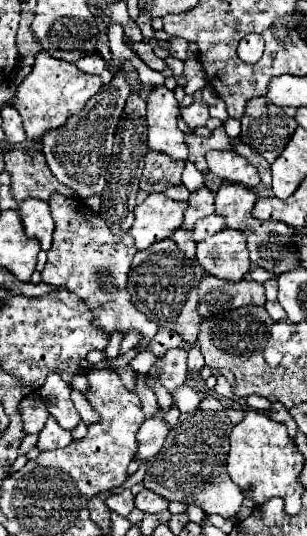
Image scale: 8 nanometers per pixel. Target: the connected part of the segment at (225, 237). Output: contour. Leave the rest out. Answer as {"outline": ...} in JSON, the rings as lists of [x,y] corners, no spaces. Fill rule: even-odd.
{"outline":[[[223,228],[221,232],[197,242],[197,262],[215,278],[241,282],[251,268],[245,234]]]}

